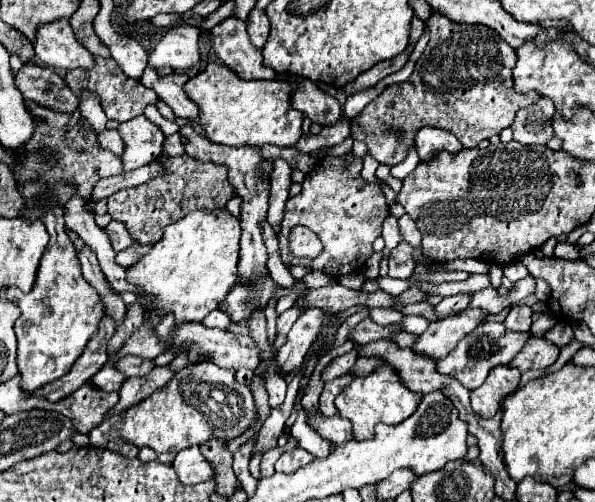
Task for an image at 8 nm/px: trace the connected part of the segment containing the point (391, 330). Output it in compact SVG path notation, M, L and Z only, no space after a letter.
M366 317L364 321L360 321L348 335L348 339L352 339L354 343L366 345L370 341L380 341L380 339L392 339L394 335L398 335L402 331L400 325L378 325L374 323L370 317Z

